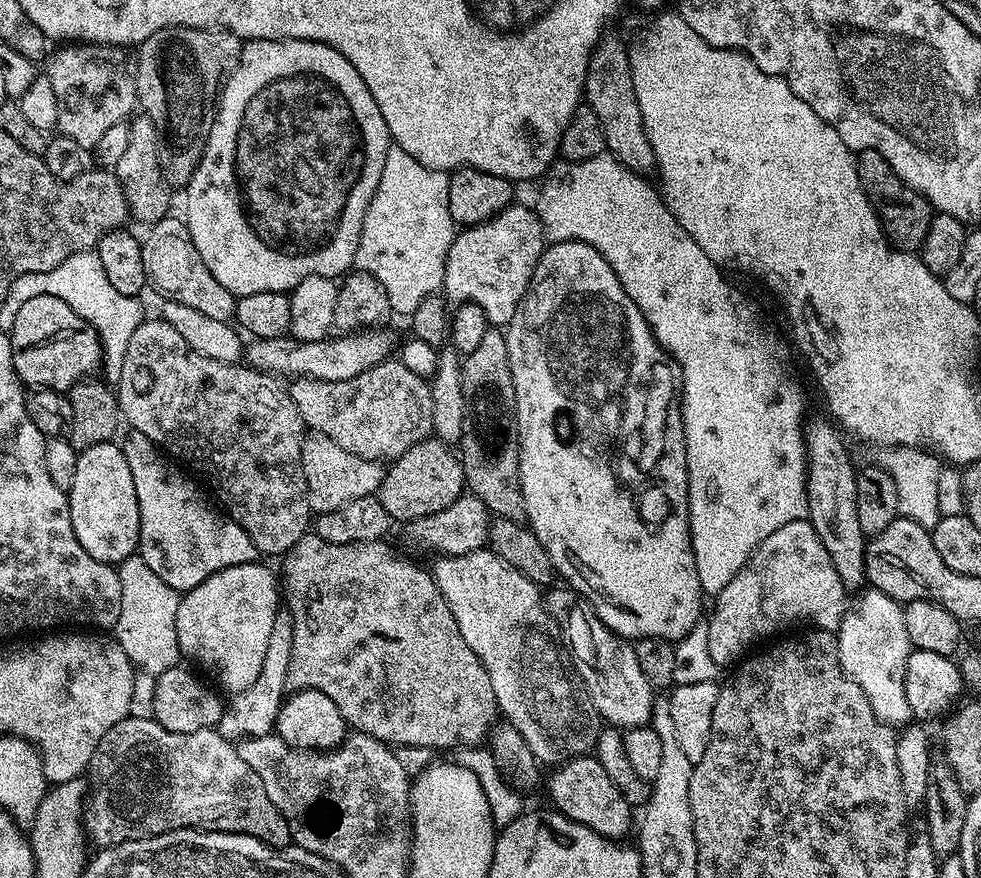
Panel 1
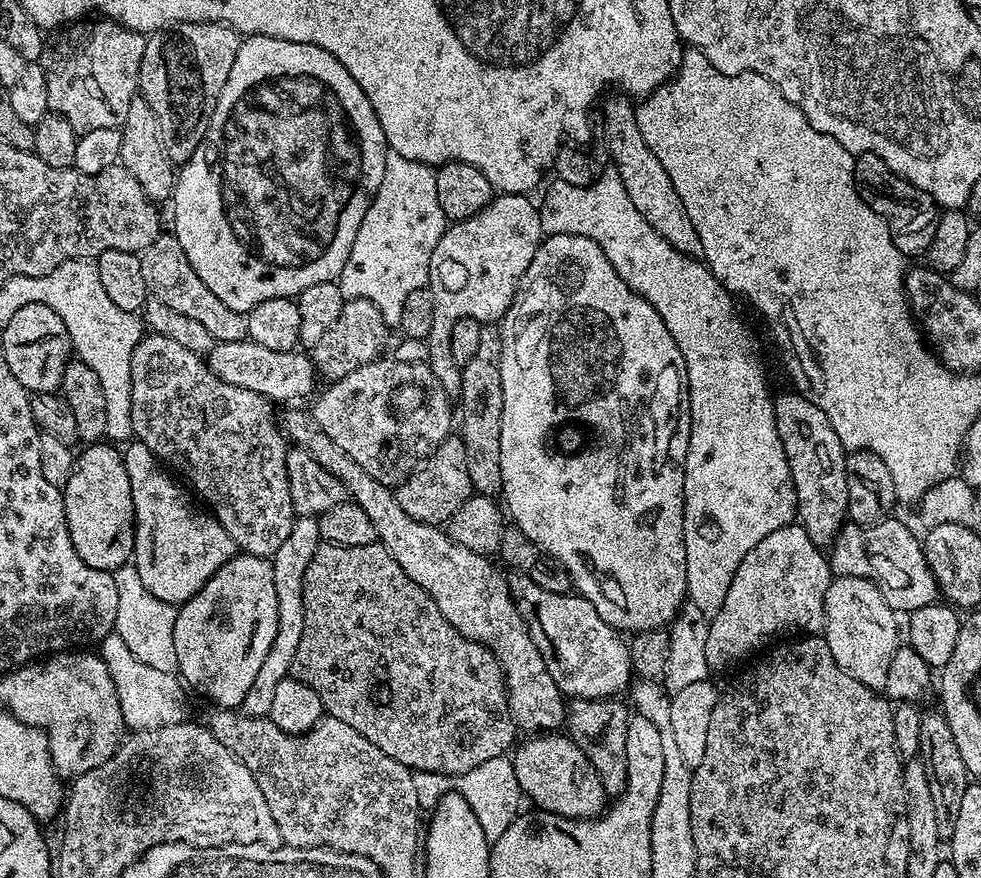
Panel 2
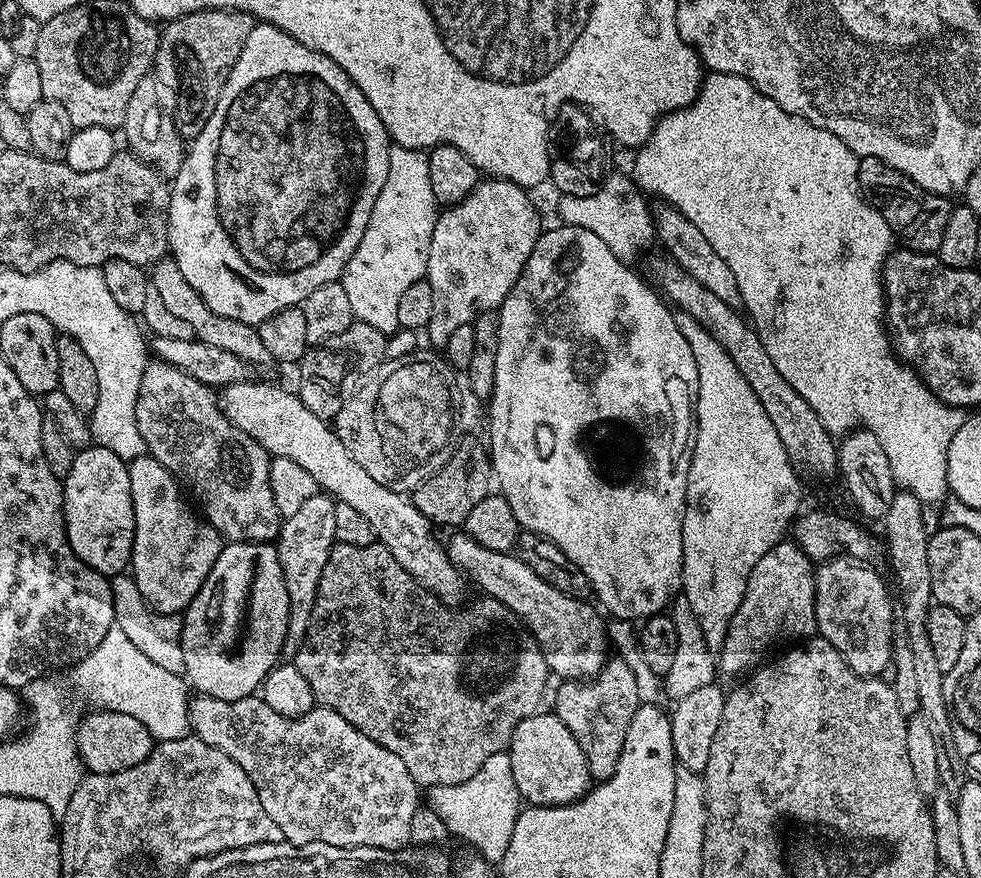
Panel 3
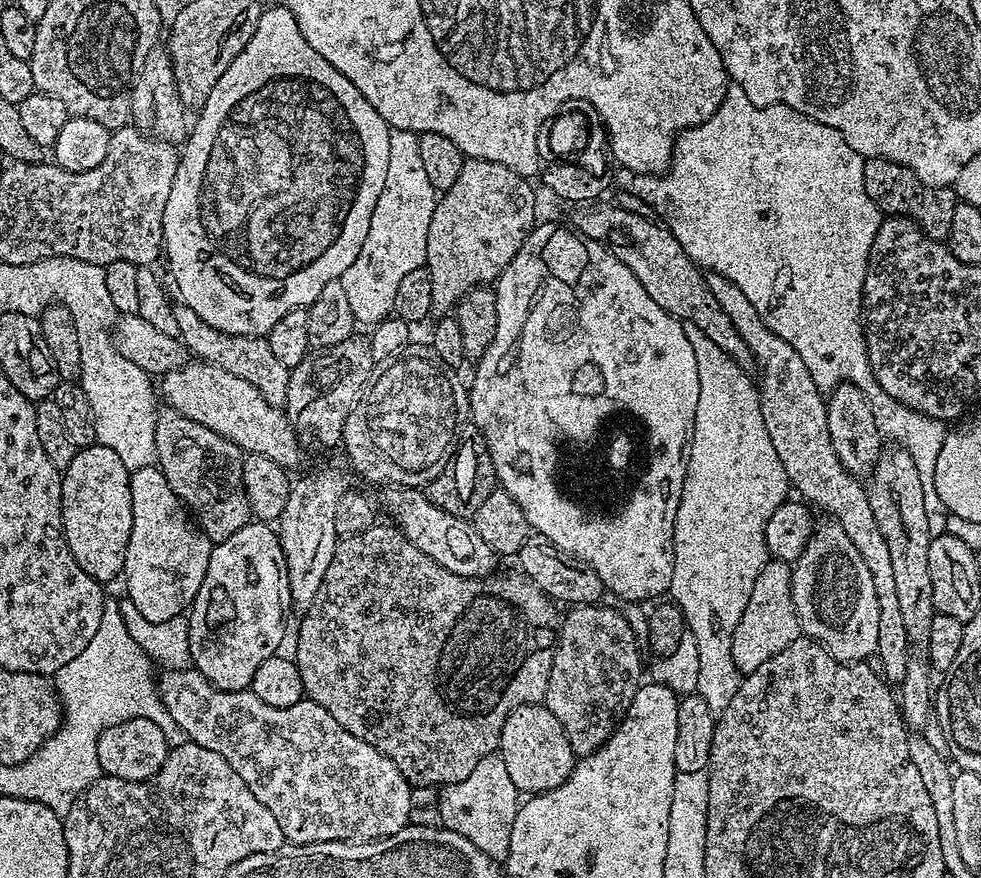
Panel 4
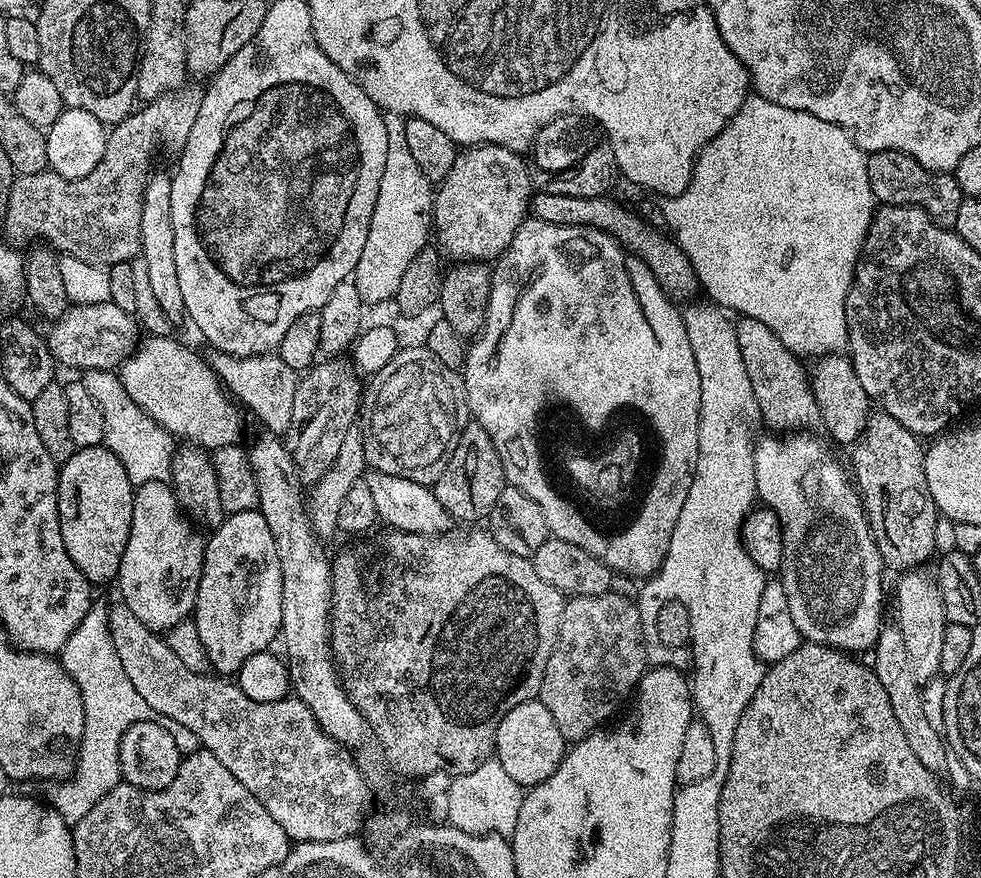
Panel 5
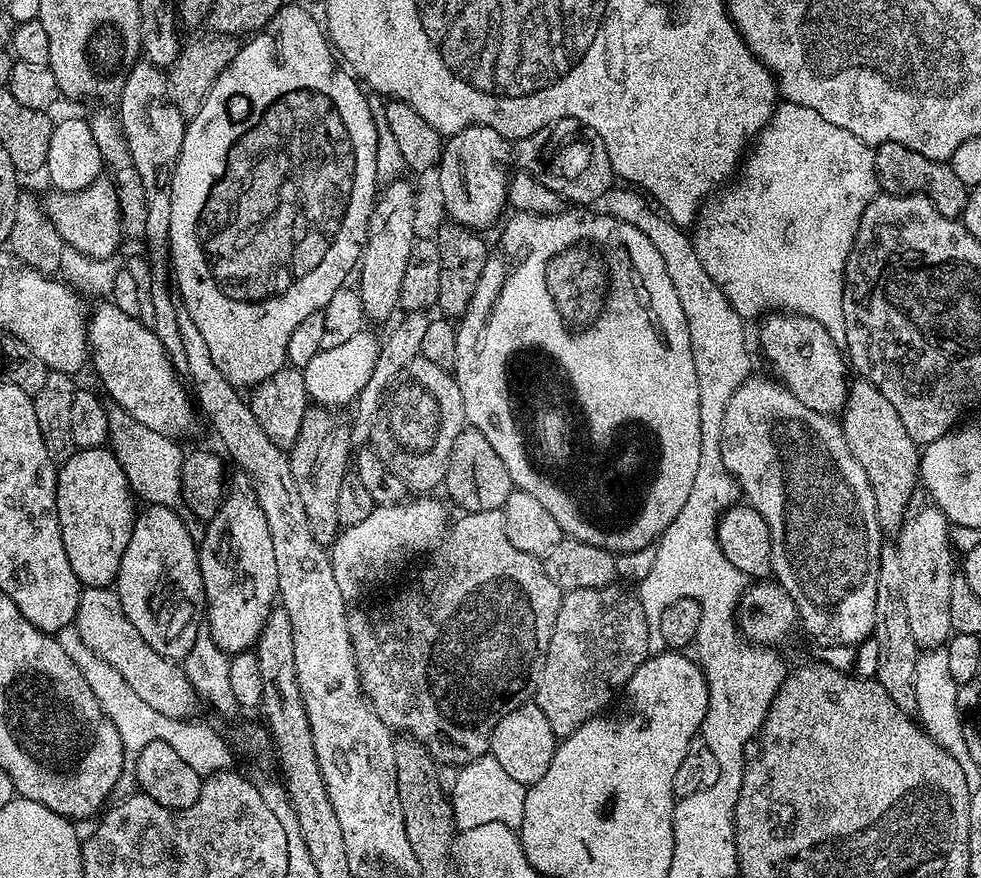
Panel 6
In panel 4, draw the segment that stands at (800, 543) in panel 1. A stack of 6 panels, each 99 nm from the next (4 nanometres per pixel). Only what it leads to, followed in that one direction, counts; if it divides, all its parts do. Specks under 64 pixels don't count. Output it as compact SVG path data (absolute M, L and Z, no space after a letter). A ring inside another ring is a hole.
M769 559L758 574L754 590L750 593L750 602L742 618L738 618L738 626L734 628L734 642L730 646L730 654L734 654L734 666L738 666L742 674L758 670L762 662L770 662L774 654L782 654L790 642L801 639L801 636L792 597L791 567L783 560Z

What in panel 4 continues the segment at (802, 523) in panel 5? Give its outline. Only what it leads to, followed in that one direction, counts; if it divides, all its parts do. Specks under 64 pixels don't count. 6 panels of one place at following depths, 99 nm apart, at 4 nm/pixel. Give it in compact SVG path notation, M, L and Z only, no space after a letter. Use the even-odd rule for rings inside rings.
M834 522L827 523L828 524L822 525L821 528L819 525L819 527L813 531L812 537L808 539L808 545L804 547L804 553L791 565L794 610L798 614L801 633L803 633L807 639L814 640L816 643L821 644L835 660L864 662L869 658L875 657L876 647L878 646L878 597L874 594L874 581L870 579L870 569L866 566L866 562L862 562L862 554L858 554L857 548L854 547L854 542L850 542L850 538L846 538L846 530L842 530L842 526L838 526Z

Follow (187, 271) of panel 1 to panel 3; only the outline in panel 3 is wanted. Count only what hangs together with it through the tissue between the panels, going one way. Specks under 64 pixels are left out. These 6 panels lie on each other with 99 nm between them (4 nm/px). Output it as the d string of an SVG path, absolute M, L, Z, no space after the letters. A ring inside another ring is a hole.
M171 258L159 260L150 268L150 286L158 290L158 295L162 298L162 306L170 310L177 318L182 318L189 324L195 339L206 342L210 346L219 346L222 350L230 350L238 358L248 361L249 365L273 363L270 350L266 350L265 344L262 343L259 331L253 325L246 322L238 322L234 318L222 318L222 314L214 314L194 286L186 282L182 275L182 270L178 270L178 262Z

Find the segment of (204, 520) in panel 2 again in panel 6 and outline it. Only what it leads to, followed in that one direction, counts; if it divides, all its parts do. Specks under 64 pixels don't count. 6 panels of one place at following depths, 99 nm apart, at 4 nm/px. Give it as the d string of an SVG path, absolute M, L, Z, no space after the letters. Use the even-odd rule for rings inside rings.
M149 504L145 512L132 521L130 542L126 554L122 556L122 566L116 575L114 590L120 595L122 610L134 628L158 654L173 662L183 661L184 656L194 646L194 638L202 631L202 617L206 612L204 603L204 583L200 573L200 554L197 537L192 537L190 529L184 525L176 508L167 508L161 504Z

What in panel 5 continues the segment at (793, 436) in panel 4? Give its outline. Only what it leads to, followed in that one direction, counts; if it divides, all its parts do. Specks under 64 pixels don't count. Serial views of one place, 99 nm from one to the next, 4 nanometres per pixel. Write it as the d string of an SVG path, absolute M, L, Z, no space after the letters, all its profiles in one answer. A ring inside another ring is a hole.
M745 316L735 321L738 334L738 350L742 350L742 363L746 366L746 374L750 374L750 390L754 390L759 419L769 424L769 429L780 434L788 434L793 430L812 430L820 424L818 402L814 398L814 390L807 367L803 368L801 357L790 351L762 322Z

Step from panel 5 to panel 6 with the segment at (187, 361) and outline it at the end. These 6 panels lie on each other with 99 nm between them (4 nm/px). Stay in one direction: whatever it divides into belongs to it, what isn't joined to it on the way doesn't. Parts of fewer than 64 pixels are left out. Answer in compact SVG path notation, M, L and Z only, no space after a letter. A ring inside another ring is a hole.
M98 304L87 317L90 364L96 367L105 390L112 395L111 403L126 410L142 426L158 430L158 434L173 438L186 435L196 424L198 408L185 381L176 377L177 369L172 367L162 342L158 342L151 327L130 314L122 314L116 304Z

